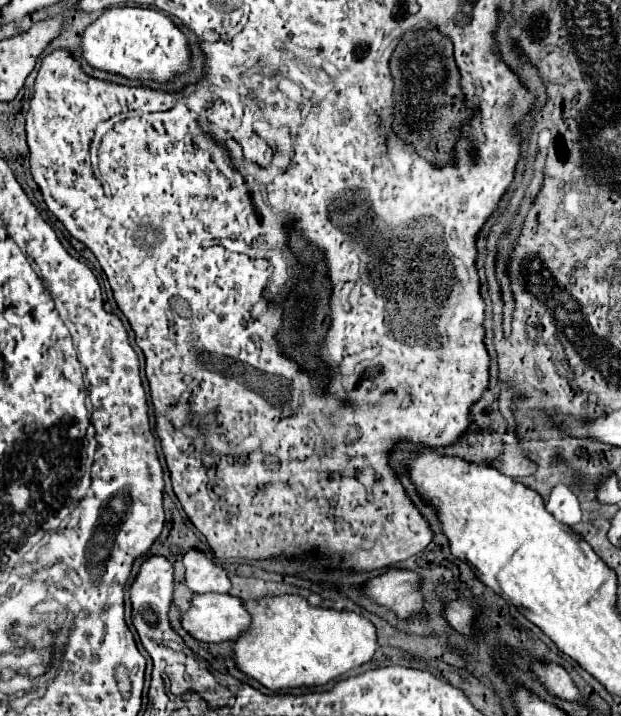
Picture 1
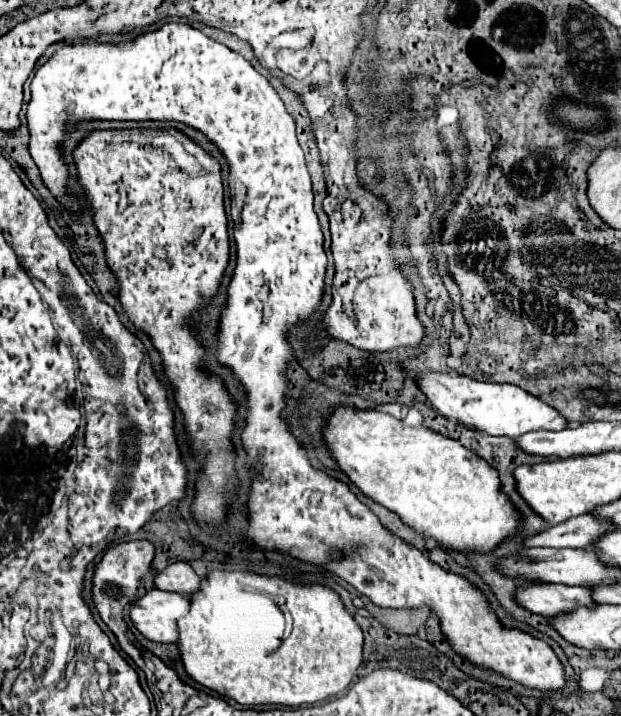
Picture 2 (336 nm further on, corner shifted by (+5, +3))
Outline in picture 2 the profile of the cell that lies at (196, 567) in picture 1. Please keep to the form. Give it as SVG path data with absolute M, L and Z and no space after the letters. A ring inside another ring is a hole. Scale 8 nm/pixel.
M176 561L168 565L162 573L156 575L154 583L158 589L176 591L180 595L192 595L196 589L200 589L200 577L188 561Z

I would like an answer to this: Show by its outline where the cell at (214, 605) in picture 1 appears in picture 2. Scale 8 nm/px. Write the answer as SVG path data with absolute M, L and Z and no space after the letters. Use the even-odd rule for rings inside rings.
M150 589L132 605L130 619L146 639L158 643L178 643L180 633L176 621L188 611L190 599L186 595Z

